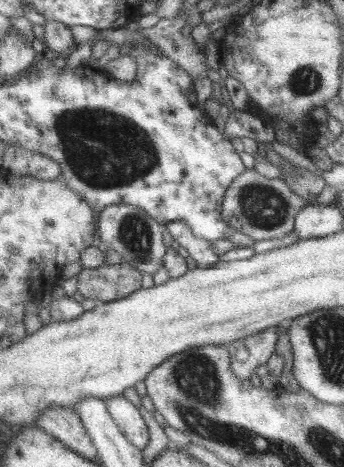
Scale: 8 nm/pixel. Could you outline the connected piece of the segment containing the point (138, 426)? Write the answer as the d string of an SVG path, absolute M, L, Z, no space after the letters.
M122 395L106 398L106 403L110 414L127 438L141 450L148 447L151 431L147 420L144 419L142 407L136 407L132 401L128 401Z

